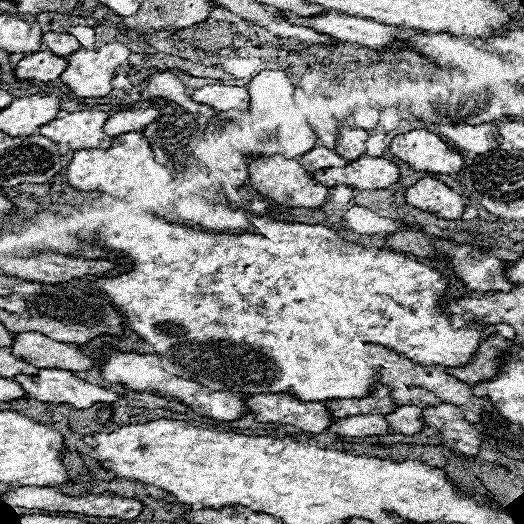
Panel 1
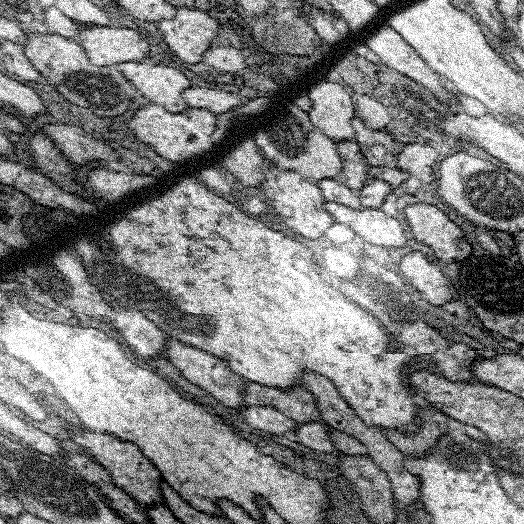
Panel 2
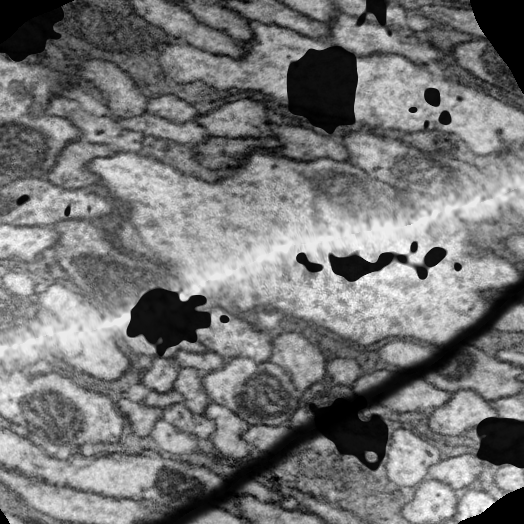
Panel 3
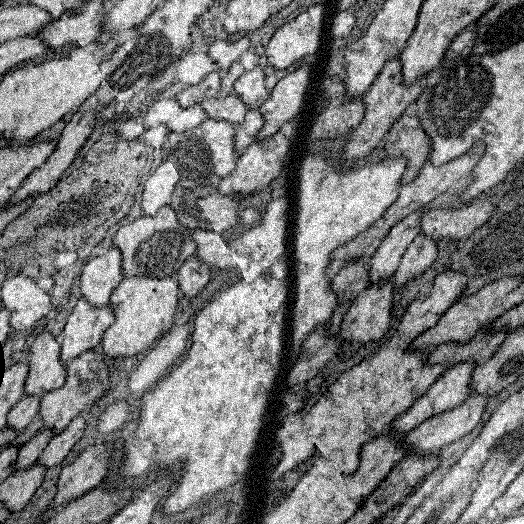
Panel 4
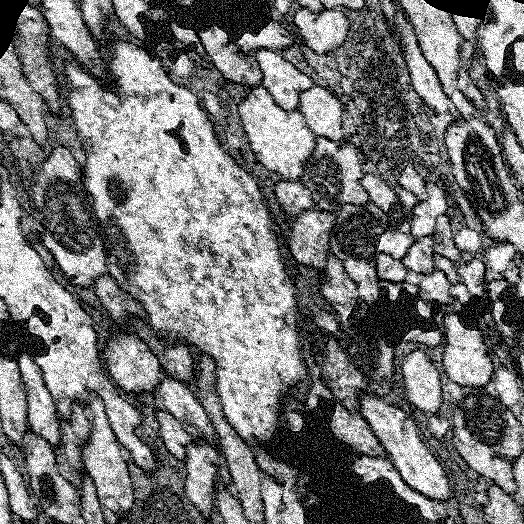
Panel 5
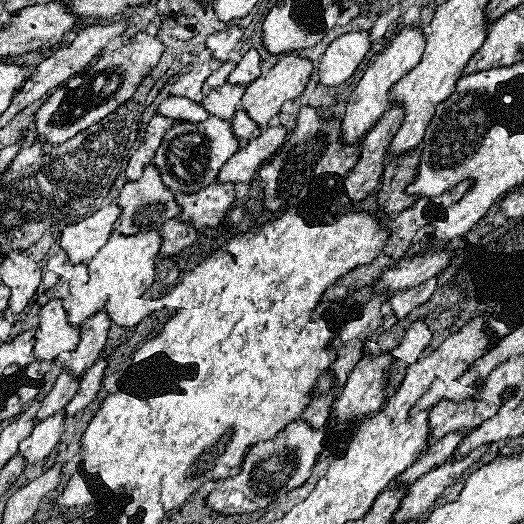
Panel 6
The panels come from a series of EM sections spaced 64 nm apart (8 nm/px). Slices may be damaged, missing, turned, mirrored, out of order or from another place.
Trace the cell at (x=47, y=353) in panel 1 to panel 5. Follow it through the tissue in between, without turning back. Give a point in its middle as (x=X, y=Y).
(x=3, y=77)

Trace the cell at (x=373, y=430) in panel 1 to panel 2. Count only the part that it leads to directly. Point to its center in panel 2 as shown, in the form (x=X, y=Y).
(x=268, y=420)

